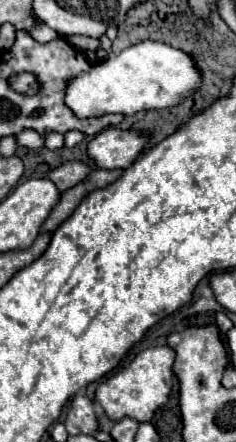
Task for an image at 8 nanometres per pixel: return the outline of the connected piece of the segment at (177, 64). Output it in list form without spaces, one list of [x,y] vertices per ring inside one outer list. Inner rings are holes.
[[[143,41],[93,65],[87,73],[69,81],[65,103],[77,117],[97,117],[105,113],[133,115],[137,111],[175,107],[199,91],[199,83],[203,83],[203,71],[195,67],[195,59],[191,59],[191,55],[175,47],[167,47],[163,41]]]

